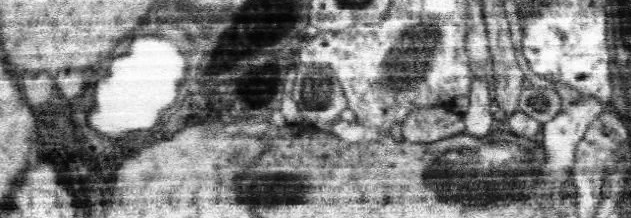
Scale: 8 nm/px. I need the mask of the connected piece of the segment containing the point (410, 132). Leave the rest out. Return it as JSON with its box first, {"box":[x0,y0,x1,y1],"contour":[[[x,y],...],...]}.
{"box":[402,103,464,142],"contour":[[[424,103],[412,107],[404,116],[402,135],[411,142],[434,141],[464,132],[463,116],[446,105]]]}

